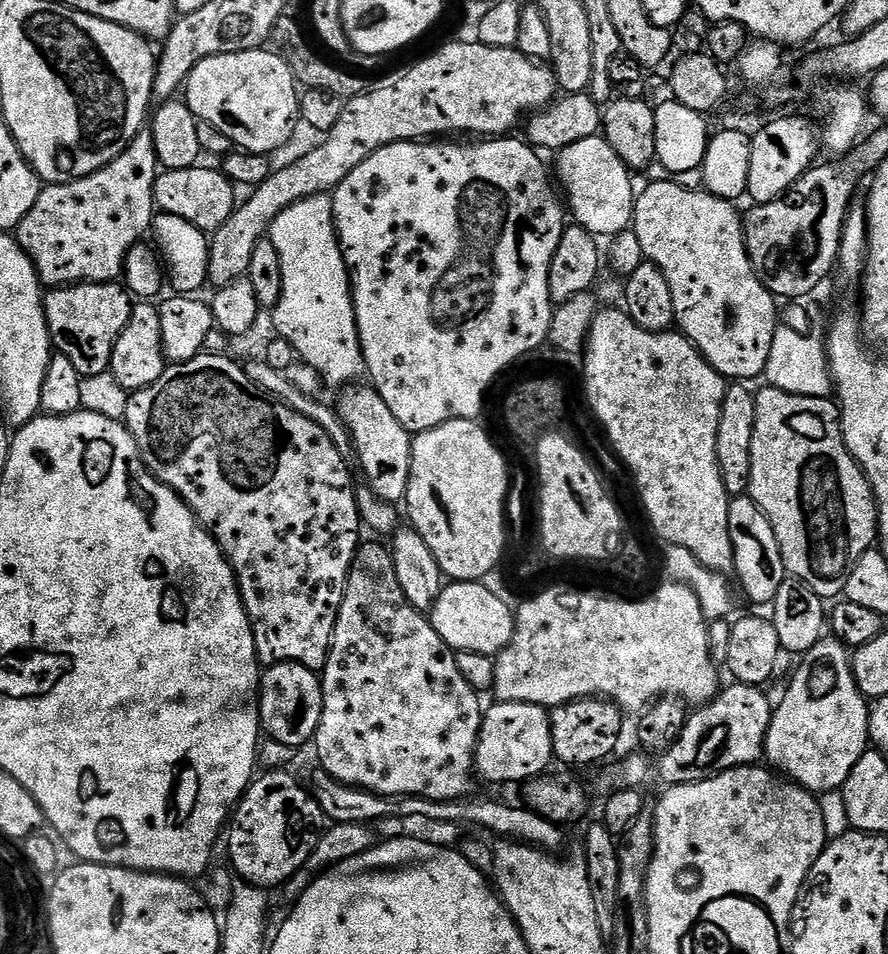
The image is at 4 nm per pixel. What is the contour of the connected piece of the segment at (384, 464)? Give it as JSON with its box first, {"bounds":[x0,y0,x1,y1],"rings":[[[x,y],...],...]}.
{"bounds":[339,382,413,505],"rings":[[[353,382],[347,385],[339,396],[340,420],[345,424],[352,440],[354,459],[360,463],[360,468],[368,479],[365,480],[367,488],[380,500],[399,505],[408,494],[413,433],[406,431],[402,422],[398,422],[394,414],[390,414],[390,406],[386,406],[376,389],[367,383]]]}

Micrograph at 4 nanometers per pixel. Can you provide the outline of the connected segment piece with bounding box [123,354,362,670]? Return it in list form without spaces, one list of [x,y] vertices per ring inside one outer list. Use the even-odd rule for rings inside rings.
[[[201,354],[184,364],[169,363],[162,378],[142,390],[131,393],[128,397],[123,423],[138,446],[140,461],[144,463],[149,474],[174,490],[186,502],[186,506],[196,516],[196,521],[211,534],[223,550],[232,573],[236,576],[236,585],[248,615],[248,621],[254,634],[256,654],[264,666],[273,664],[301,664],[313,670],[323,670],[328,661],[328,647],[332,641],[332,631],[342,606],[342,598],[348,581],[348,571],[352,569],[352,559],[356,549],[362,543],[360,530],[362,521],[356,505],[356,488],[352,476],[348,473],[349,461],[338,452],[338,448],[328,436],[326,430],[316,425],[310,418],[296,413],[283,401],[268,395],[247,377],[245,369],[224,356]]]

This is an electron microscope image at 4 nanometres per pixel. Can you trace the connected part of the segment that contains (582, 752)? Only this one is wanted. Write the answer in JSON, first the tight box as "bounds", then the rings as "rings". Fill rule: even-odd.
{"bounds":[550,698,624,764],"rings":[[[607,698],[571,700],[550,712],[550,738],[552,755],[564,764],[596,764],[616,748],[620,740],[620,727],[624,720],[621,709]]]}

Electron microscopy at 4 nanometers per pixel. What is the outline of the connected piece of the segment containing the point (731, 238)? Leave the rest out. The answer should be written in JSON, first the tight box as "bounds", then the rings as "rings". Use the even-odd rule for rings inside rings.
{"bounds":[634,180,778,382],"rings":[[[660,180],[657,184],[652,184],[649,188],[639,189],[634,200],[634,231],[641,243],[643,259],[649,264],[656,264],[666,274],[666,282],[670,282],[670,294],[674,294],[674,310],[676,311],[676,324],[679,331],[687,336],[695,344],[697,350],[707,360],[708,365],[715,372],[732,382],[752,382],[752,379],[763,377],[768,359],[770,358],[770,346],[774,342],[774,334],[778,327],[778,300],[762,281],[756,277],[756,271],[752,268],[752,263],[748,257],[748,248],[744,245],[744,225],[741,213],[735,212],[733,205],[727,200],[710,195],[706,190],[686,188],[683,183],[672,180]]]}

